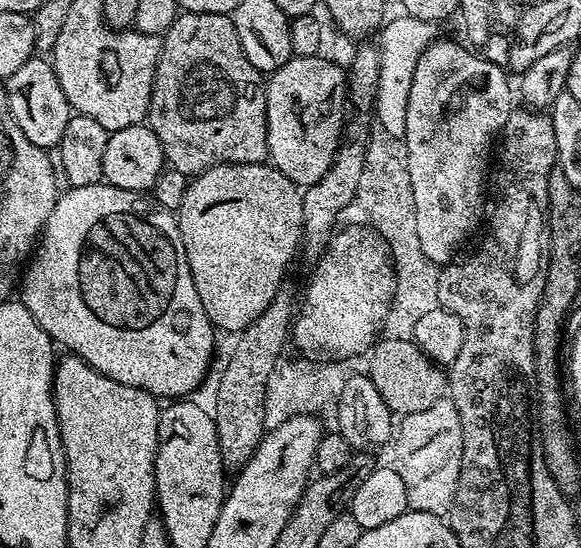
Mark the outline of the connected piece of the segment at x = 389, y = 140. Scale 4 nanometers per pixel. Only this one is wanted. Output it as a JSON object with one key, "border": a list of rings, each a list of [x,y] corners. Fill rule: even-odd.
{"border":[[[383,126],[370,128],[366,144],[363,170],[359,175],[355,197],[340,211],[342,226],[369,227],[379,232],[389,242],[393,255],[393,274],[396,277],[396,292],[387,321],[382,327],[386,339],[408,339],[415,324],[431,309],[439,306],[437,301],[438,264],[430,263],[419,244],[415,230],[414,194],[411,193],[410,171],[407,169],[404,140],[392,137]]]}

